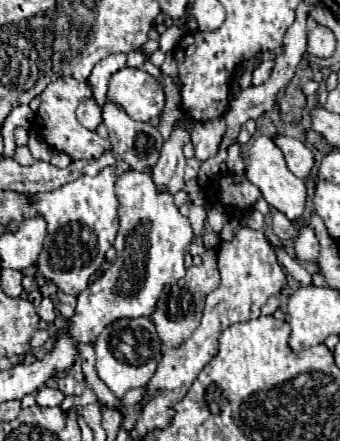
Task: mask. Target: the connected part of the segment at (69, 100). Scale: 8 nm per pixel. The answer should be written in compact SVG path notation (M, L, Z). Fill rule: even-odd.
M59 77L59 81L51 83L45 87L45 91L41 93L41 107L35 115L35 123L33 129L35 133L39 133L55 151L67 153L73 161L81 161L81 159L99 159L105 151L111 151L111 143L109 139L99 137L95 131L85 129L77 117L75 117L75 109L79 105L79 101L91 97L91 87L83 81L75 81L73 77Z

